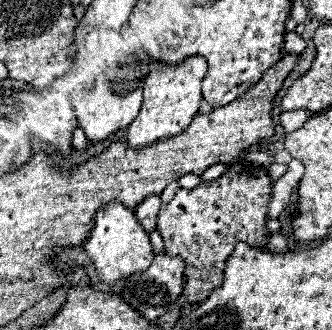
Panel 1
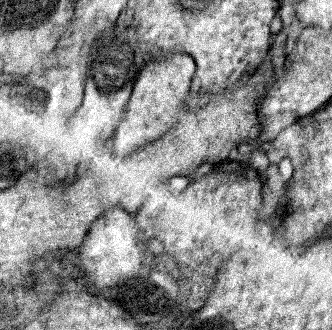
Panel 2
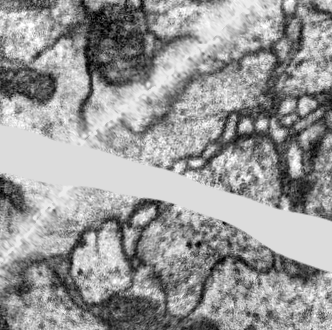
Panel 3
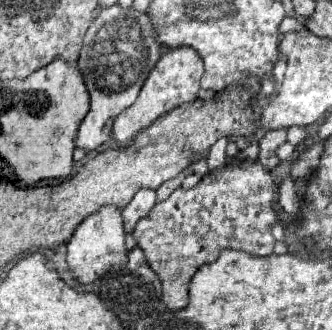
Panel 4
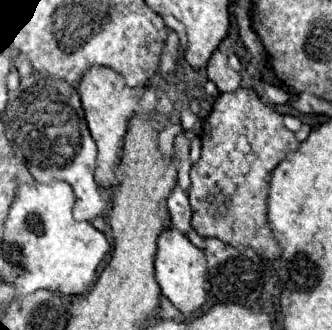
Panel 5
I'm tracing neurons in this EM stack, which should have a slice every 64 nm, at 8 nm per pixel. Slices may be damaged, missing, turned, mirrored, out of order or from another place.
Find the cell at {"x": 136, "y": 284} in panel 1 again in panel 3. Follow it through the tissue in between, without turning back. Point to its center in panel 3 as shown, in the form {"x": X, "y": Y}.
{"x": 137, "y": 312}

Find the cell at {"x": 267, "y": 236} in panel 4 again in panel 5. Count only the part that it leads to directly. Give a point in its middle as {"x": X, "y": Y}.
{"x": 244, "y": 140}

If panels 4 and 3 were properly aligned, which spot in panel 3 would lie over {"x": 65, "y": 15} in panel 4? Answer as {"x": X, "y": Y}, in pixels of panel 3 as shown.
{"x": 65, "y": 0}

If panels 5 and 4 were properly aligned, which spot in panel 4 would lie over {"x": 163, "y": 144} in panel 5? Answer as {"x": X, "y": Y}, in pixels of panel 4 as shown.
{"x": 180, "y": 149}

